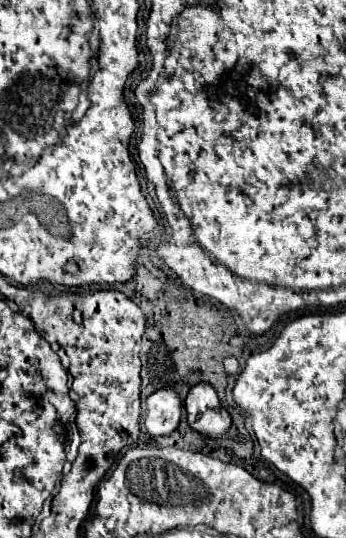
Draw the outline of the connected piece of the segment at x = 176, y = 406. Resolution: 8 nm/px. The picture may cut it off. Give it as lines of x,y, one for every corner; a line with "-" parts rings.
157,389
147,397
145,427
151,435
169,435
181,419
181,399
173,389

